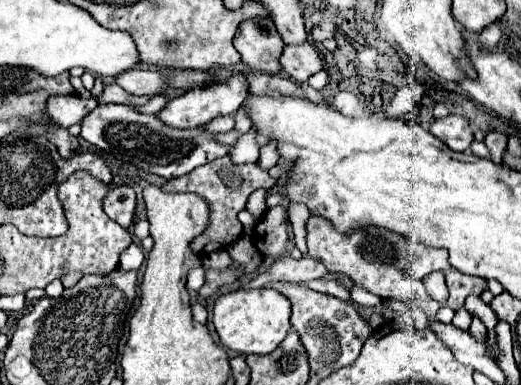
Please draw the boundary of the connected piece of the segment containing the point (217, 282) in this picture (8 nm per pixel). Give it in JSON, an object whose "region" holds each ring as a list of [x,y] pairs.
{"region":[[[208,268],[208,270],[206,270],[206,282],[204,282],[204,286],[198,290],[198,294],[200,294],[202,298],[208,298],[208,296],[212,296],[218,288],[222,288],[224,284],[232,284],[234,280],[238,280],[238,276],[240,276],[240,272],[236,272],[234,268],[224,270],[224,272]]]}

